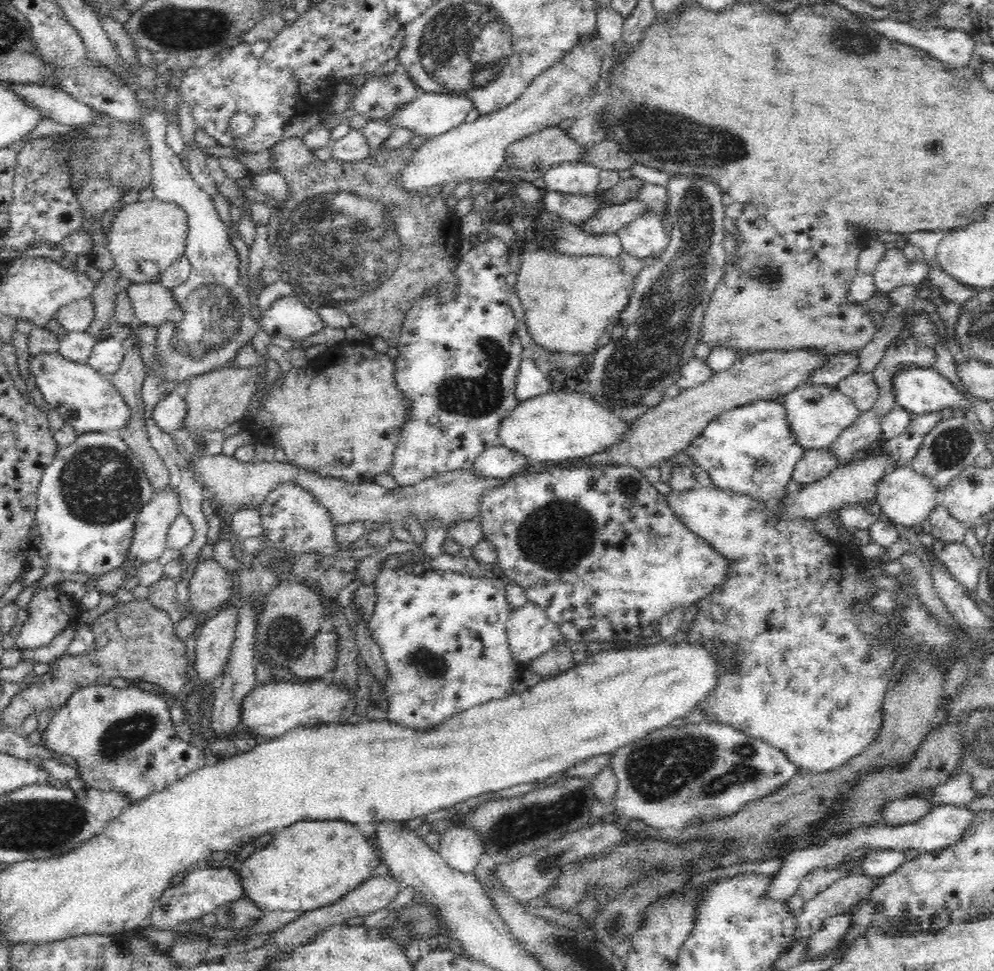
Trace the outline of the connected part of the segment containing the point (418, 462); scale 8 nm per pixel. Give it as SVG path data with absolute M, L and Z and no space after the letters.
M491 235L488 242L474 246L466 246L464 249L460 264L458 264L458 281L460 281L460 294L456 296L456 300L448 302L448 304L438 304L437 300L433 298L433 295L428 298L422 298L418 300L408 312L405 313L405 328L403 329L400 342L396 348L398 349L398 356L396 359L396 377L398 377L398 387L410 397L412 401L412 410L410 410L410 422L402 428L402 439L398 444L398 450L394 454L394 464L390 466L388 474L394 478L396 484L400 487L406 487L415 485L417 482L426 478L432 478L440 473L446 471L453 471L454 469L471 469L475 460L489 448L500 444L500 426L502 426L502 420L506 418L520 403L515 397L515 380L520 368L521 361L524 358L524 351L522 344L520 344L520 338L518 337L518 326L520 322L520 312L518 310L517 303L515 301L514 287L510 286L508 282L508 274L510 274L510 268L508 268L508 258L510 245L496 237Z

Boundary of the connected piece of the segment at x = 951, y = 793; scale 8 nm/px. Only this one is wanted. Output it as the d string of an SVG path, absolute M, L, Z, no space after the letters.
M956 772L943 783L934 785L930 788L930 805L932 807L954 806L967 807L977 796L971 790L969 776L962 772Z

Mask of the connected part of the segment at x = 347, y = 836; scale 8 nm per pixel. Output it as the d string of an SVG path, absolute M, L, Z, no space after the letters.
M302 820L273 832L269 843L236 864L235 870L243 894L263 911L306 912L338 902L342 896L346 896L348 892L368 880L377 865L373 848L367 843L364 827L340 820Z

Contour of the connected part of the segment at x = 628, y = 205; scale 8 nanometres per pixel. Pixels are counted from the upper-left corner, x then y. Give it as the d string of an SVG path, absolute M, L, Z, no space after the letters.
M640 200L626 201L624 204L611 204L609 207L600 209L590 220L581 224L581 229L586 234L604 236L604 234L617 234L629 222L636 220L647 206Z

